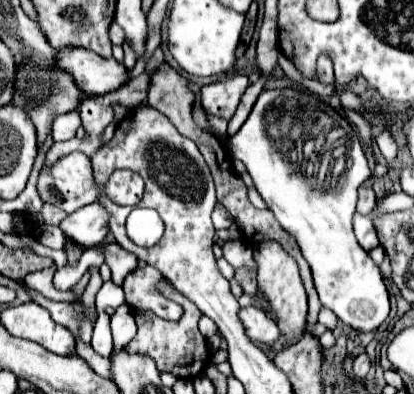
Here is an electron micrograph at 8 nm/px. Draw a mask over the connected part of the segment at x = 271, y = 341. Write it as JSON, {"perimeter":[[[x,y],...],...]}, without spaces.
{"perimeter":[[[247,307],[239,311],[239,317],[245,325],[245,331],[251,341],[261,341],[265,345],[275,345],[277,339],[281,337],[281,331],[277,323],[267,317],[267,313],[259,307]]]}

